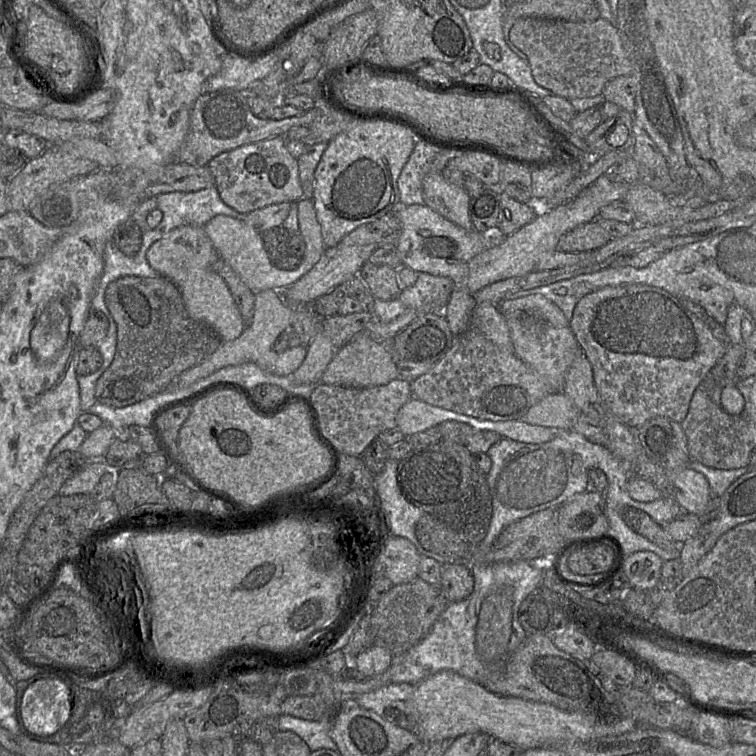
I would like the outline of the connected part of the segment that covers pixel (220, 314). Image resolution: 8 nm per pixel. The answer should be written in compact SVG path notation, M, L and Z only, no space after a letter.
M183 225L173 229L166 237L154 242L146 253L148 264L160 275L171 281L180 291L189 315L212 328L222 341L238 338L245 329L228 285L212 266L218 252L208 238L203 226Z

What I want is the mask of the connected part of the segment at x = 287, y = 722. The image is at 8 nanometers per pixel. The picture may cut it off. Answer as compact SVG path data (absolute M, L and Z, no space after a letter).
M283 714L278 717L278 727L281 731L292 731L300 736L308 745L311 752L318 749L330 749L337 751L336 749L329 747L332 744L328 739L328 730L329 727L332 727L332 721L330 718L323 718L321 721L311 721Z

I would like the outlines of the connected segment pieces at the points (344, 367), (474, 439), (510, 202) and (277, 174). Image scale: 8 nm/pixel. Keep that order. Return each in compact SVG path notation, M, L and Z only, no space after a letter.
M357 335L352 341L341 347L325 369L321 381L327 385L351 388L368 388L388 384L399 378L396 359L383 344L377 343L368 335Z
M446 421L439 426L442 442L452 442L465 447L471 454L486 453L502 436L489 430L477 430L470 425Z
M503 191L499 194L500 211L498 227L505 236L509 236L535 219L535 211L525 202L521 202Z
M281 136L223 152L211 159L207 167L214 176L215 187L223 202L242 214L281 202L297 202L303 198L297 159L289 153L285 139Z

